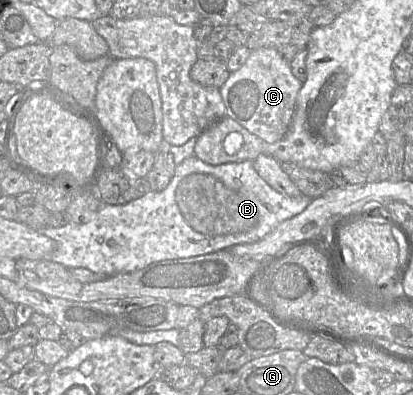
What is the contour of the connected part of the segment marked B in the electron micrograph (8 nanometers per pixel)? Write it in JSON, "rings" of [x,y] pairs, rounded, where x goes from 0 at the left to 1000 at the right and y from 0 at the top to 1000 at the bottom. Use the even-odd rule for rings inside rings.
{"rings":[[[467,392],[426,418],[421,446],[416,448],[409,468],[395,484],[361,484],[344,499],[298,519],[247,516],[247,527],[237,534],[228,554],[211,565],[162,567],[150,575],[109,577],[102,585],[94,585],[138,613],[138,630],[121,648],[121,658],[150,668],[162,681],[196,676],[211,678],[228,691],[269,699],[288,691],[334,686],[373,663],[484,648],[540,633],[574,618],[615,615],[656,587],[685,559],[734,537],[755,504],[736,491],[719,499],[702,499],[676,489],[627,446],[617,430],[613,408],[615,405],[596,405],[535,418],[511,418]]]}

